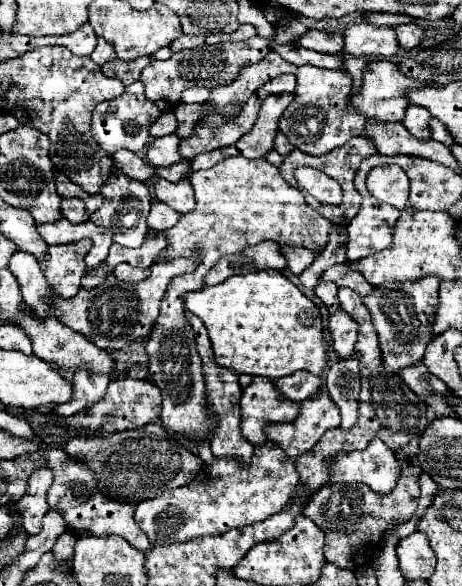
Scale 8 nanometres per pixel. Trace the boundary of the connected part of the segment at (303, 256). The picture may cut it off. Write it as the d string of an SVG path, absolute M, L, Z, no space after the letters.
M285 246L283 248L283 254L287 258L287 268L293 272L293 274L301 274L317 254L313 254L313 250L305 250L305 248L291 248L291 246Z

